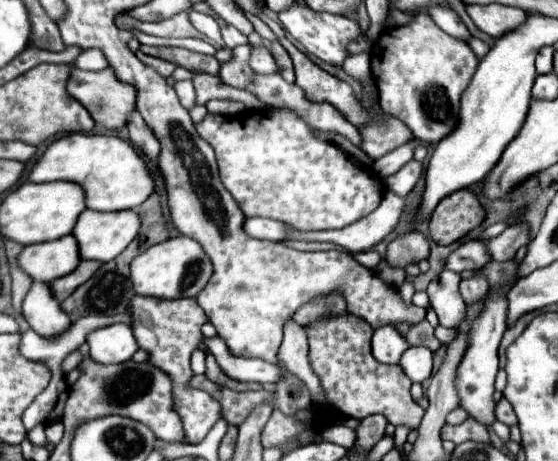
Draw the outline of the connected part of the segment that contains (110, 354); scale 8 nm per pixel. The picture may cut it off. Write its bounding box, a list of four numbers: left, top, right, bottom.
[88,323,140,365]

